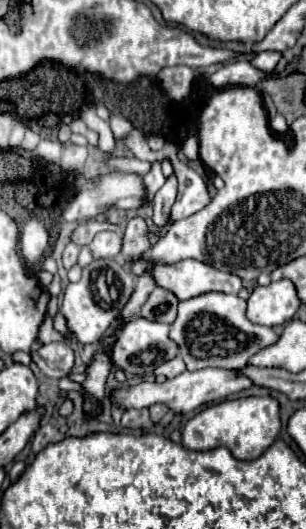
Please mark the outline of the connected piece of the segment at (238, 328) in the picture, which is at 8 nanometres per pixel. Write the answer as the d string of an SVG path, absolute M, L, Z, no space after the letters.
M204 293L188 301L180 301L178 317L172 323L170 337L180 345L180 355L188 371L204 367L222 367L222 369L242 369L252 357L252 353L272 345L278 333L272 327L256 325L246 317L246 301L238 295L226 293Z

